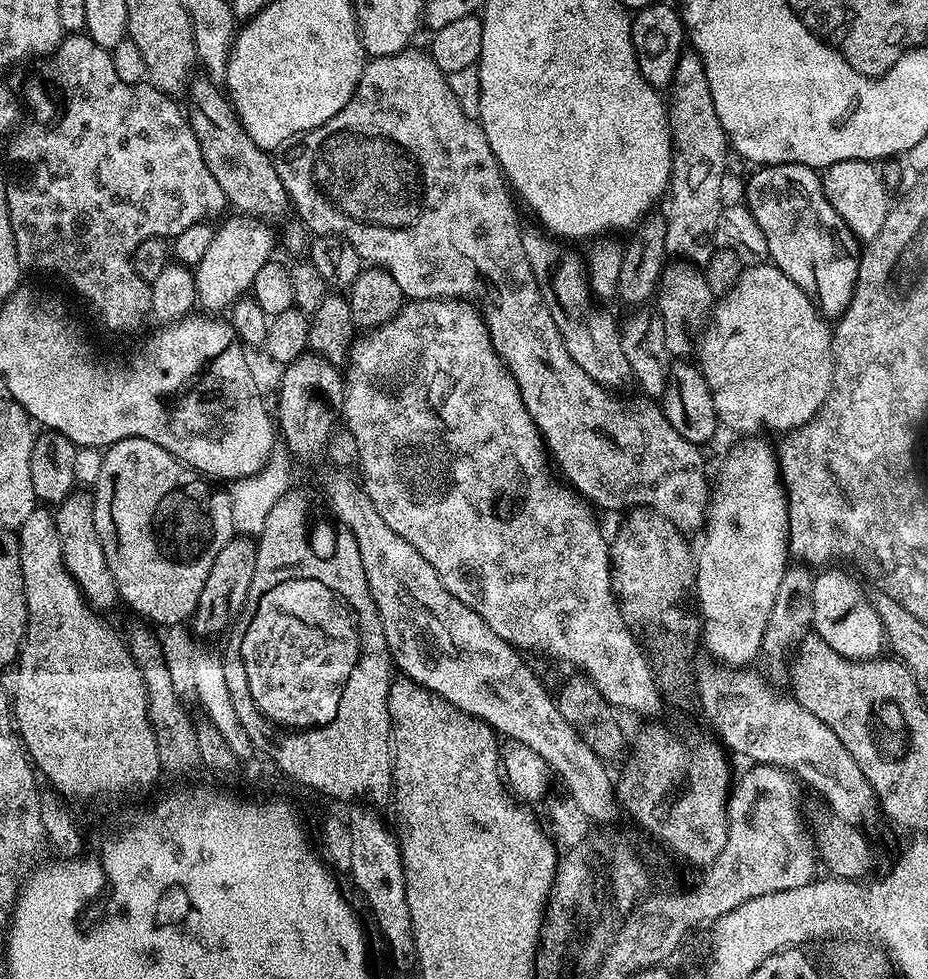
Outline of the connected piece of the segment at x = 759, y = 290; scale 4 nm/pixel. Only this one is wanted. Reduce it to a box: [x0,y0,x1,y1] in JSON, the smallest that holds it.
[698,262,834,436]

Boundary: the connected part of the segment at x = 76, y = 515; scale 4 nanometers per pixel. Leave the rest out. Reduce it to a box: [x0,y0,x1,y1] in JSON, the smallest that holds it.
[55,490,120,614]

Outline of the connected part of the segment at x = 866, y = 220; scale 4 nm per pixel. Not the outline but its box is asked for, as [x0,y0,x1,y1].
[821,159,890,242]

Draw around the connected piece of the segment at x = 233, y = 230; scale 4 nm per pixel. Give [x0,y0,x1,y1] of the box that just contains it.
[194,214,278,314]

